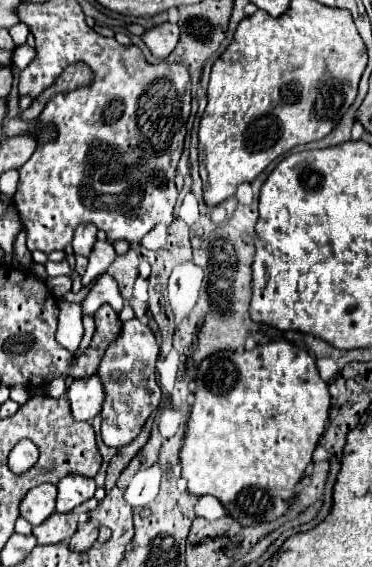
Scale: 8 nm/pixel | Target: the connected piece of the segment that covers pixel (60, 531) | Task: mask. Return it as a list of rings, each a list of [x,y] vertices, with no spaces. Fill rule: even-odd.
[[[91,498],[85,504],[77,506],[75,510],[67,512],[67,514],[53,512],[43,524],[39,524],[39,526],[33,528],[37,544],[57,544],[57,542],[69,540],[75,534],[75,530],[77,530],[77,518],[79,518],[79,514],[91,512],[97,504],[99,502],[95,498]]]

